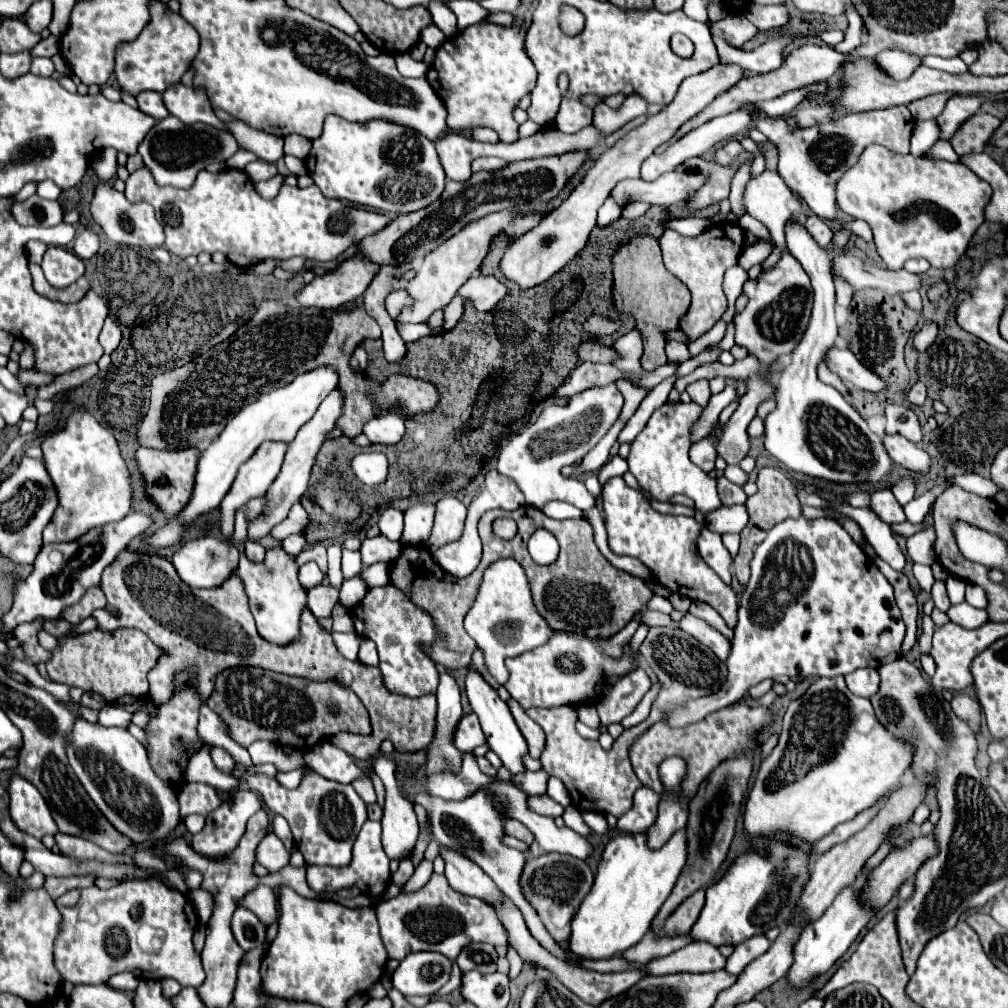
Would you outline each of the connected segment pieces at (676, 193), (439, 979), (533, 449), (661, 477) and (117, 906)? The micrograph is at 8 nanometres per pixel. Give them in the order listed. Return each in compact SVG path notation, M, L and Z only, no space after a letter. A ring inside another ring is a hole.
M668 172L662 174L656 182L644 182L644 180L618 182L612 194L622 206L630 202L676 206L680 202L686 202L704 184L706 174L702 172Z
M414 952L408 954L392 974L392 984L404 996L430 996L436 994L450 978L452 960L438 952ZM434 966L434 976L426 978L424 970Z
M616 384L594 386L582 390L580 394L568 398L568 404L562 406L546 406L542 410L542 418L510 438L506 446L502 446L498 454L498 472L516 480L520 490L526 496L526 504L534 508L542 508L550 500L560 500L560 494L566 488L566 478L562 478L562 466L574 464L584 458L590 448L594 448L606 430L616 422L624 404L624 396L616 388Z
M666 402L660 408L656 408L646 428L640 432L640 440L632 444L628 464L638 484L644 490L648 490L656 500L670 500L674 494L686 494L688 498L694 500L696 510L702 510L704 514L708 514L722 506L716 490L716 480L709 477L688 458L690 426L698 420L700 412L702 408L694 402L690 404Z
M128 880L114 888L102 890L98 886L80 888L70 892L76 896L74 904L64 904L56 900L56 908L62 916L60 932L54 942L54 966L66 982L88 982L88 984L106 984L108 978L120 972L132 972L140 980L162 980L174 978L180 986L198 988L206 974L202 968L200 954L192 946L194 928L198 924L194 906L186 902L186 896L178 890L168 890L160 880Z

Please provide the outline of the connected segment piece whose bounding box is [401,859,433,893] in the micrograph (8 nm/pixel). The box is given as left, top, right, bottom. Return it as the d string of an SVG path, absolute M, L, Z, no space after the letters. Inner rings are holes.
M423 859L415 868L410 880L403 886L402 892L414 892L424 886L433 873L433 862Z

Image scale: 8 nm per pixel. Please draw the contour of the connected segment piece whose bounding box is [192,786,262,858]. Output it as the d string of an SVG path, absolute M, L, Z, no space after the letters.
M240 786L236 788L230 798L226 798L216 810L212 810L208 816L206 816L206 826L194 834L192 838L192 848L204 856L212 856L212 858L222 858L224 854L230 854L234 848L236 848L236 842L240 840L240 836L244 834L246 830L246 822L248 818L258 812L262 808L262 800L258 798L258 794L246 786Z

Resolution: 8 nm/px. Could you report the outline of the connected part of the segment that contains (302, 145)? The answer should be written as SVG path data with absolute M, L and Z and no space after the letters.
M284 136L284 154L292 154L300 160L304 160L308 156L310 150L310 140L300 138L300 136Z

